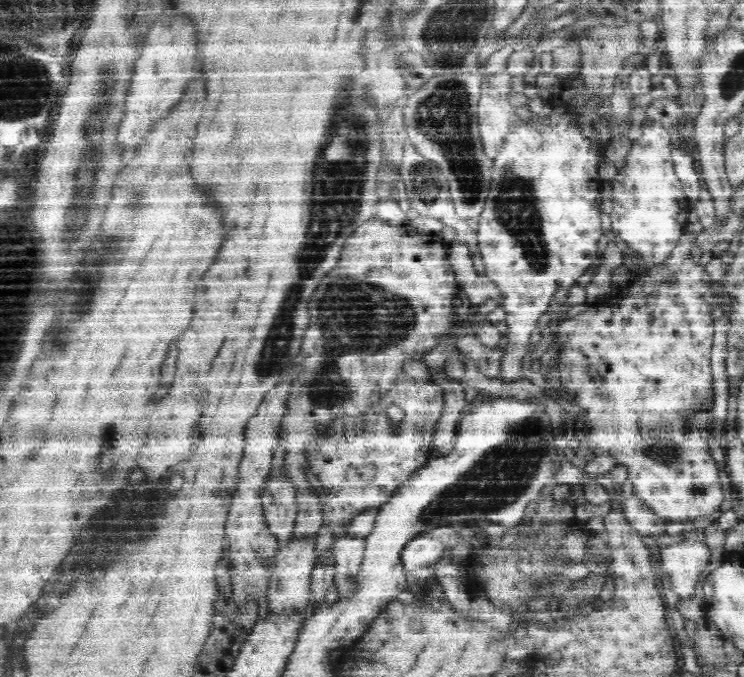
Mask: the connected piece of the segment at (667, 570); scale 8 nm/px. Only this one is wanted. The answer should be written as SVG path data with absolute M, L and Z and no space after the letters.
M700 542L670 544L660 550L660 565L678 600L696 596L696 582L710 560L711 550Z

